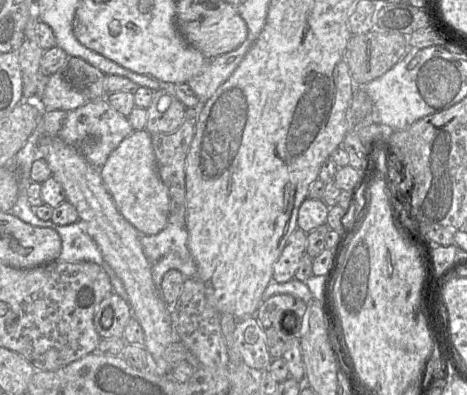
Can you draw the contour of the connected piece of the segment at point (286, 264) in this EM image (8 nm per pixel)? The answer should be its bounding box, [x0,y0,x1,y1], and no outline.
[273,228,307,283]

